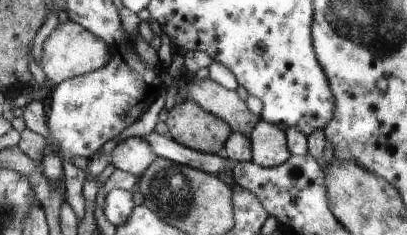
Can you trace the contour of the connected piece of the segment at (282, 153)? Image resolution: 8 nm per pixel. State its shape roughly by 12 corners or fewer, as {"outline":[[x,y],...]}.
{"outline":[[258,121],[249,140],[251,160],[279,166],[288,161],[285,132]]}

